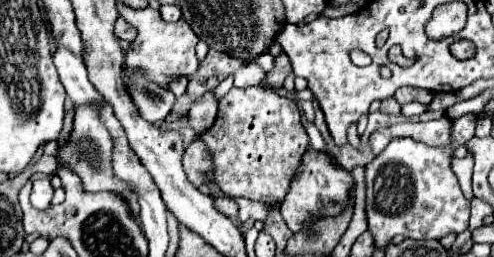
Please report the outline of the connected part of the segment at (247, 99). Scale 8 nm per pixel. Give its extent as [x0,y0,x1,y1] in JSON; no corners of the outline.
[197,86,309,204]

